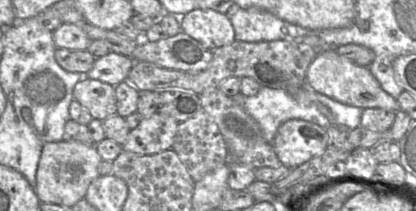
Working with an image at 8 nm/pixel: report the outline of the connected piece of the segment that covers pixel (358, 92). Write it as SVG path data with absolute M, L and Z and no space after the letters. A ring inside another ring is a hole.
M334 48L321 52L312 60L305 81L318 93L347 105L361 109L382 108L394 112L399 110L396 99L382 89L368 67L354 64L348 58L337 54Z

